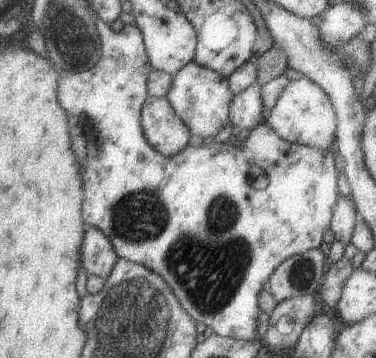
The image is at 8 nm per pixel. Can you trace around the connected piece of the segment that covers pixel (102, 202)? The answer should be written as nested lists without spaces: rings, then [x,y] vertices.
[[[97,19],[96,24],[102,41],[102,56],[99,63],[87,71],[81,70],[81,74],[71,74],[71,69],[60,69],[59,82],[59,84],[91,84],[93,90],[103,90],[103,108],[99,108],[99,112],[95,112],[95,118],[91,122],[93,125],[91,134],[94,136],[93,140],[89,136],[89,156],[85,157],[84,170],[82,171],[85,192],[83,209],[87,227],[100,229],[104,234],[107,234],[120,258],[144,265],[151,271],[157,272],[168,284],[171,284],[171,288],[173,288],[173,292],[175,292],[184,310],[198,324],[201,324],[201,327],[207,326],[213,329],[214,334],[223,337],[234,337],[247,341],[262,340],[263,338],[257,332],[257,324],[259,324],[257,320],[259,320],[259,314],[262,312],[259,308],[259,292],[263,290],[265,283],[268,283],[277,268],[287,258],[312,249],[326,248],[323,243],[323,234],[327,228],[332,227],[332,219],[340,198],[339,186],[337,186],[340,173],[337,166],[338,155],[334,155],[331,150],[288,142],[280,138],[280,135],[266,122],[249,132],[250,135],[242,140],[240,147],[219,142],[214,142],[209,146],[201,145],[197,148],[189,144],[185,150],[176,156],[163,155],[148,142],[142,126],[142,111],[147,98],[150,96],[148,79],[154,67],[150,62],[141,28],[134,22],[123,25],[122,30],[115,33],[111,30],[110,24],[102,19]]]

